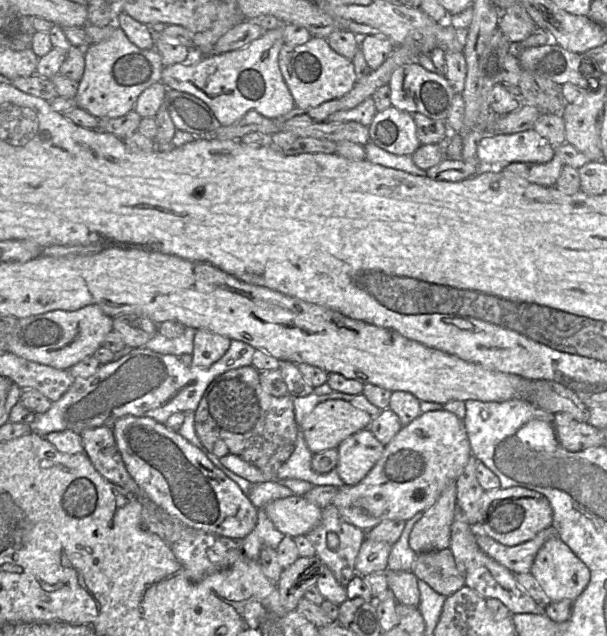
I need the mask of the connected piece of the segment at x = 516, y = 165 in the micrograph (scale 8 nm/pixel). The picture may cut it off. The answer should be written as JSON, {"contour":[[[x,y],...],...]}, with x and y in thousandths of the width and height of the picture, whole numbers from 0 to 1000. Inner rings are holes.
{"contour":[[[914,242],[913,247],[900,256],[845,255],[825,264],[827,269],[848,272],[878,288],[893,292],[914,292],[928,261],[929,256],[923,247]]]}

